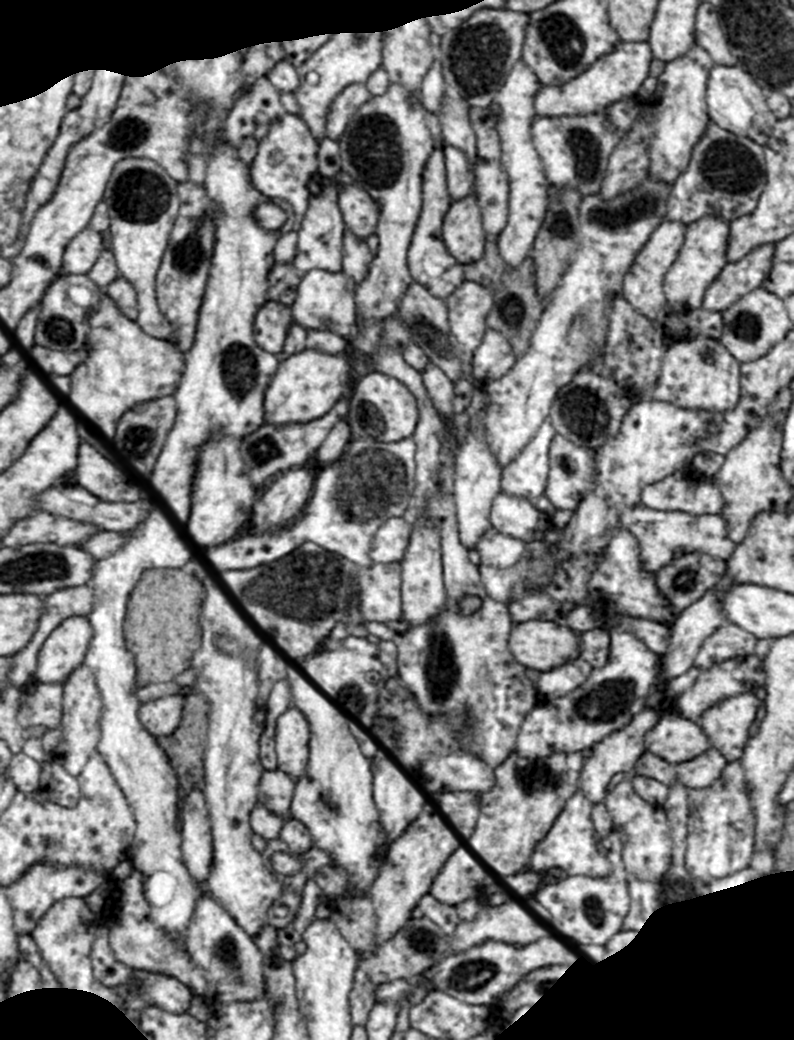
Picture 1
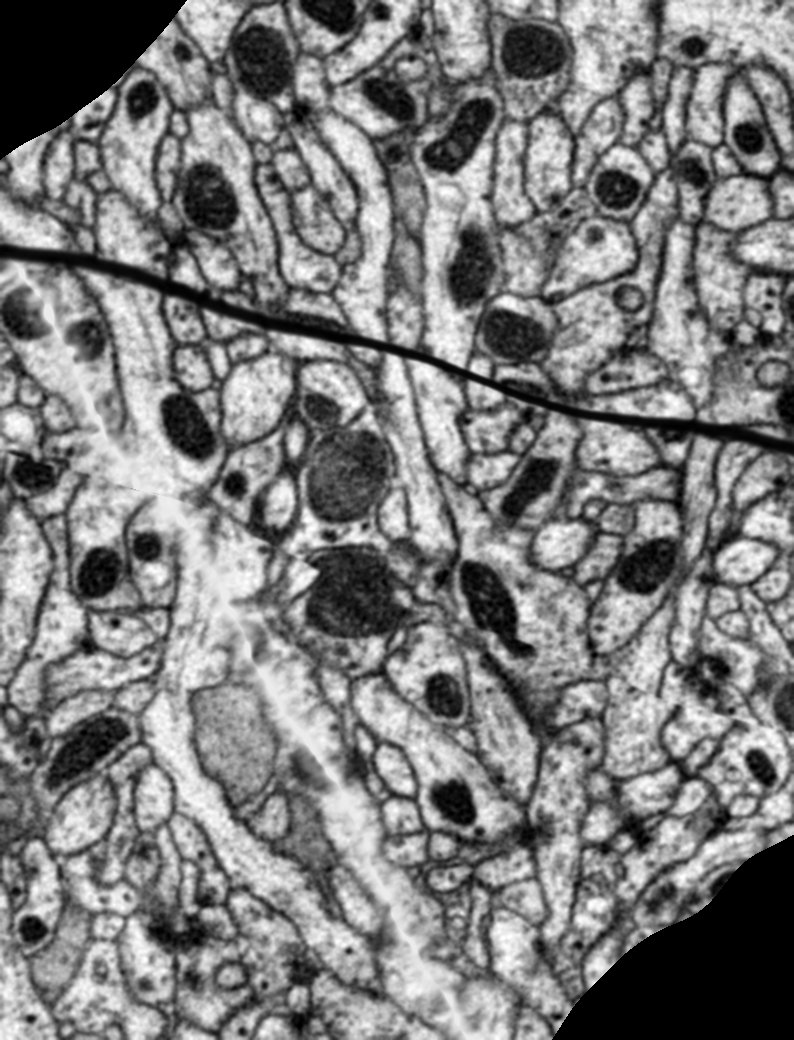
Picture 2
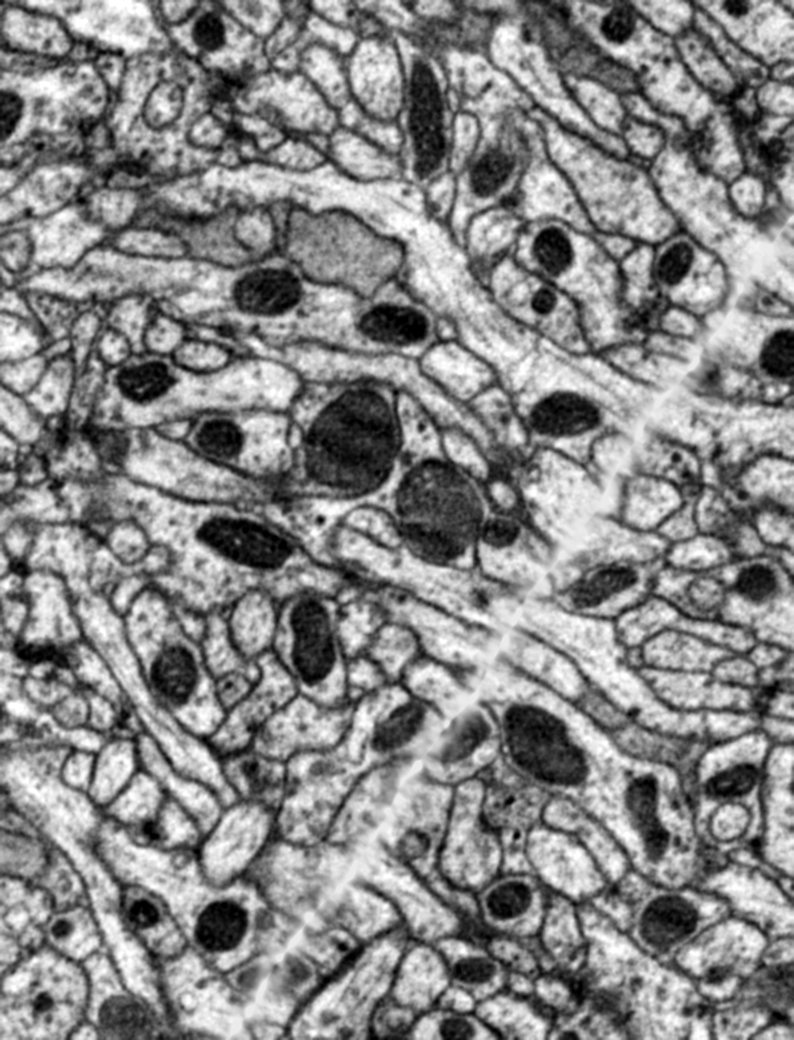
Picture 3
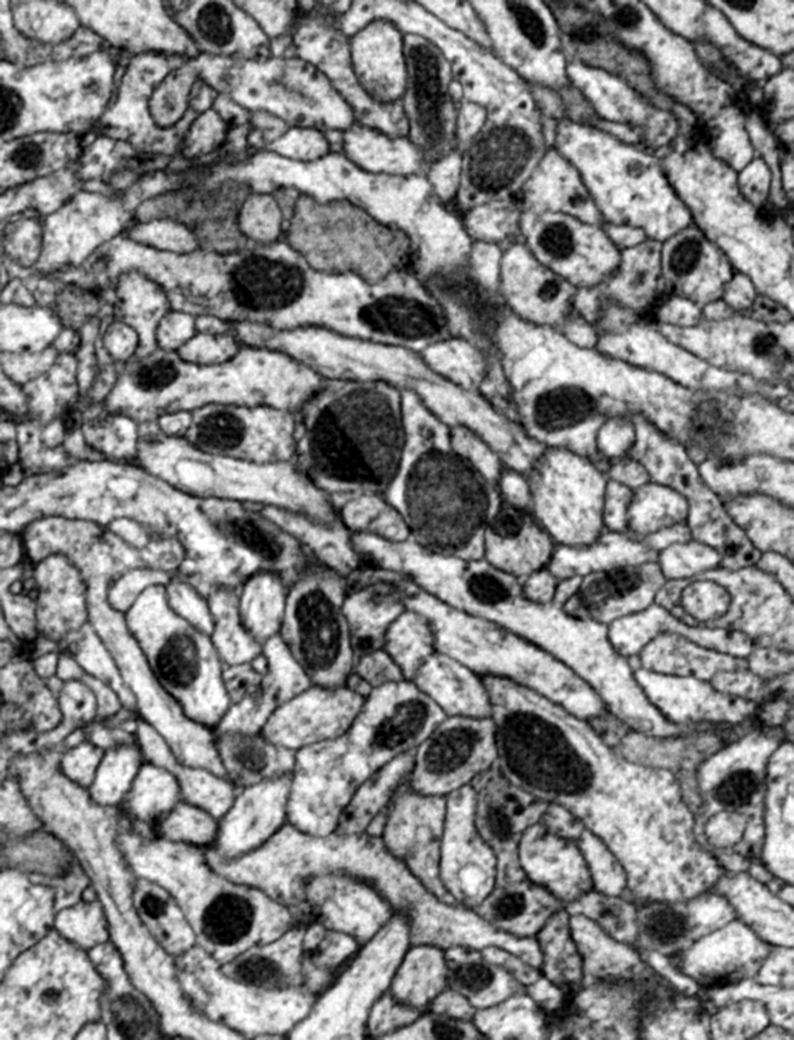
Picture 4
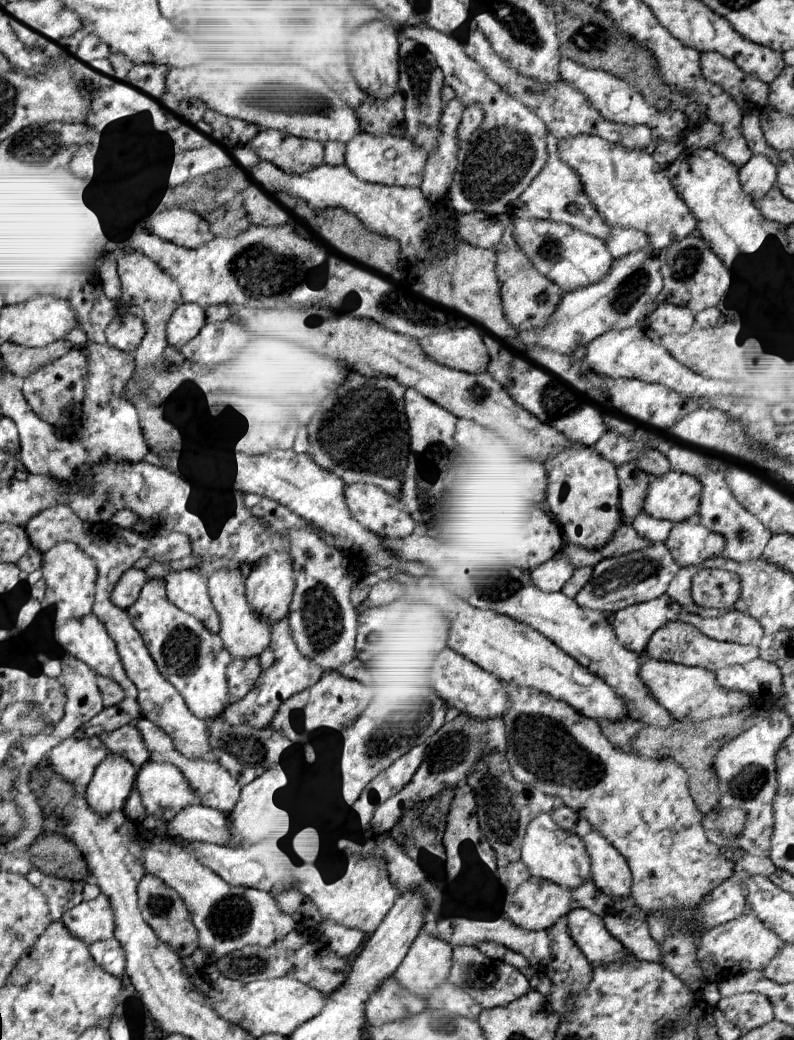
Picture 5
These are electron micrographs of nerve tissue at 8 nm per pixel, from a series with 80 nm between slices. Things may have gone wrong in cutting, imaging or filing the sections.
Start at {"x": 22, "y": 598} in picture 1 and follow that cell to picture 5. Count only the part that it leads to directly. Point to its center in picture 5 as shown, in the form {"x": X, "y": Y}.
{"x": 373, "y": 51}

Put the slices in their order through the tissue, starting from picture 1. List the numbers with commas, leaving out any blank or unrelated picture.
1, 2, 3, 4, 5

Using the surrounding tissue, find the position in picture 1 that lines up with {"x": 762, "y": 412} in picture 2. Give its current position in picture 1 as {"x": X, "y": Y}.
{"x": 788, "y": 582}

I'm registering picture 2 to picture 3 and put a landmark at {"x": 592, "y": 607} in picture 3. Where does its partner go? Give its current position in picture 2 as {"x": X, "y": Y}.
{"x": 332, "y": 317}

